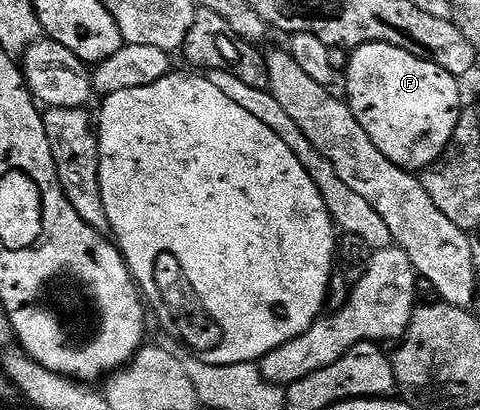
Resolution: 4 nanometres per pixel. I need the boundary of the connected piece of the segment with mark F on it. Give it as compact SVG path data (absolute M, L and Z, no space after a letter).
M365 43L352 48L350 55L343 87L345 83L344 94L355 121L363 125L379 153L405 171L421 173L432 167L448 151L461 122L458 76L386 43Z

